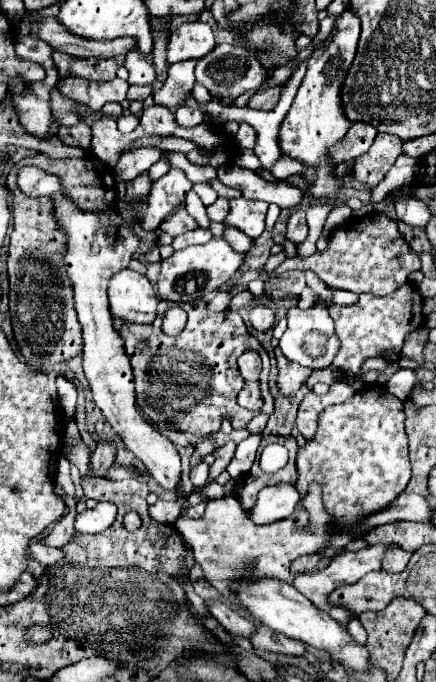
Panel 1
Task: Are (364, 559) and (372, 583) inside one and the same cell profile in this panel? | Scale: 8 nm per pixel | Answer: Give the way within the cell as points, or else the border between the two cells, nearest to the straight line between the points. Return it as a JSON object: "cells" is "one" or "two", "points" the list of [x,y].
{"cells":"two","points":[[352,616],[344,607],[344,604],[333,604],[329,599],[330,595],[337,588],[356,584],[369,572],[382,569]]}

